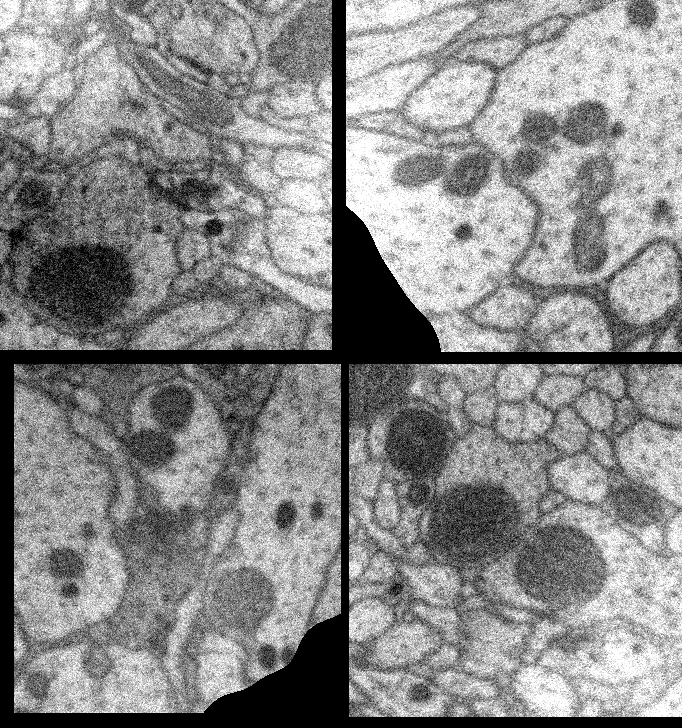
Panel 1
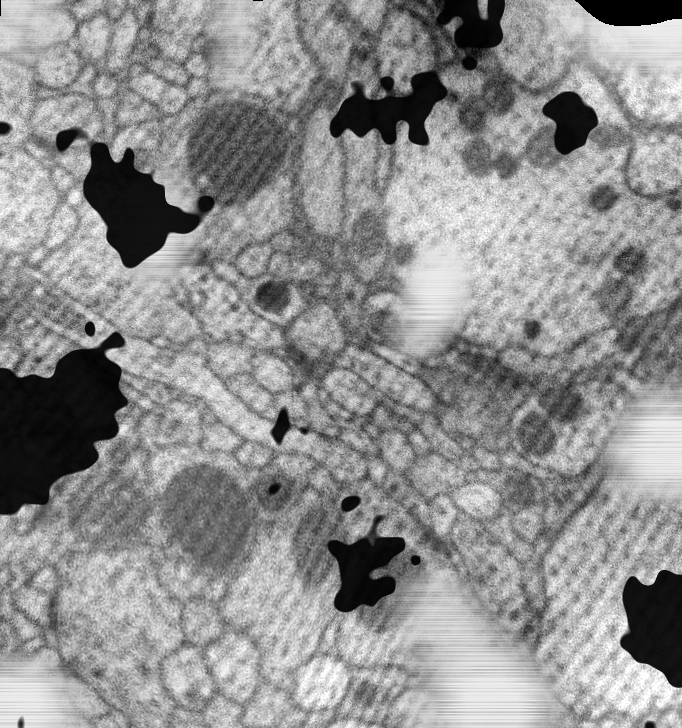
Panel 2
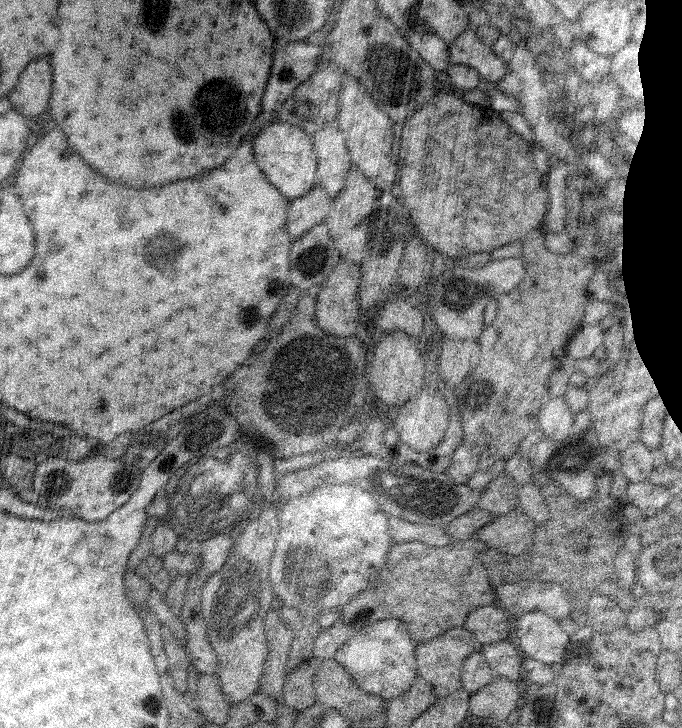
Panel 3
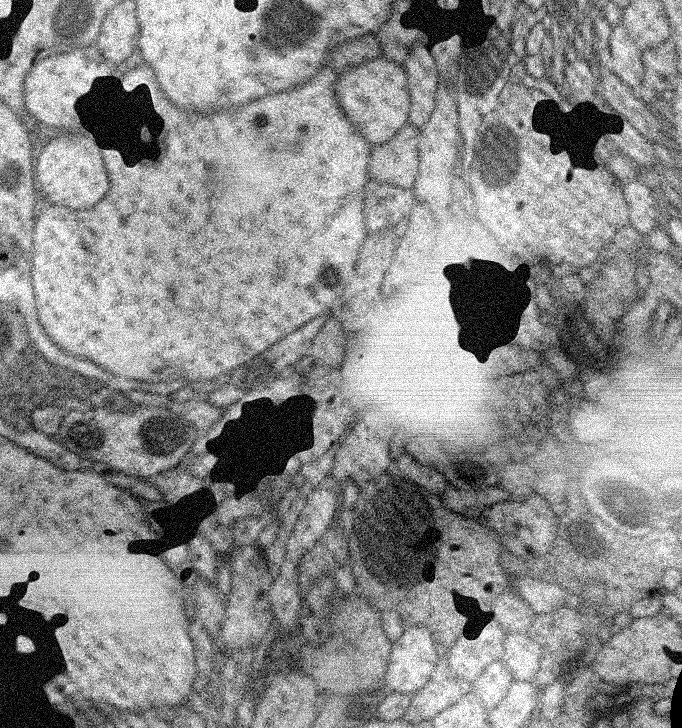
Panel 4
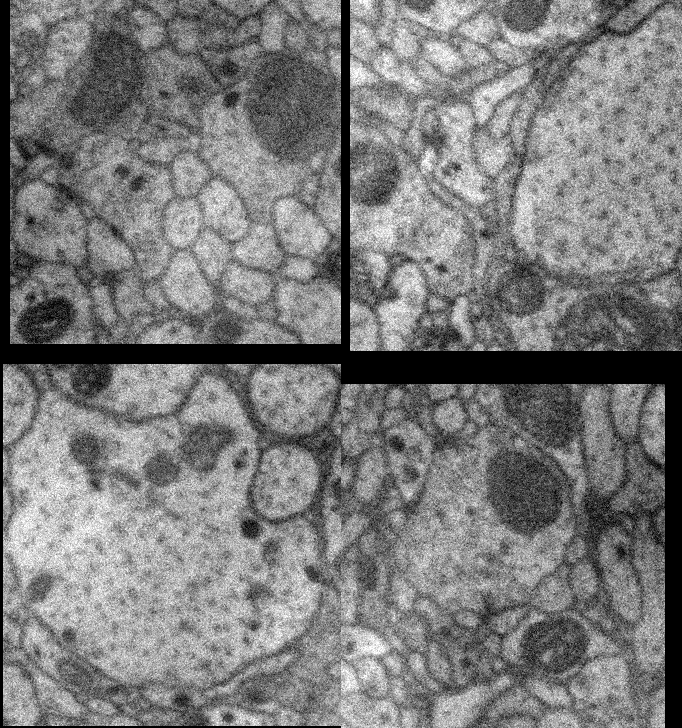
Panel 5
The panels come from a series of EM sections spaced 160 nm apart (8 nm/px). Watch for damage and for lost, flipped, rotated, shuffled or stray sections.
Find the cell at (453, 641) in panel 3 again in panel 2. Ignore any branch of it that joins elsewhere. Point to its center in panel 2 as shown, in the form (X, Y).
(232, 663)

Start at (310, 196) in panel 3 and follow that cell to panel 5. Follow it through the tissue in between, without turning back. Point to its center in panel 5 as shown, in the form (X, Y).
(646, 488)

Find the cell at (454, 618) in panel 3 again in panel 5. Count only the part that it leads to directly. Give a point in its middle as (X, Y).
(267, 132)

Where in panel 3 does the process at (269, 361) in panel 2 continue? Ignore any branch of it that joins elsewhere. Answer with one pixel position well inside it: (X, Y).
(425, 424)

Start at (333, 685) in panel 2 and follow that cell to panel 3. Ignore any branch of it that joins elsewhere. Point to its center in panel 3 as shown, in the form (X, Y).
(380, 654)

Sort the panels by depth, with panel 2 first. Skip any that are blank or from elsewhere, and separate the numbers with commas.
2, 1, 5, 4, 3

